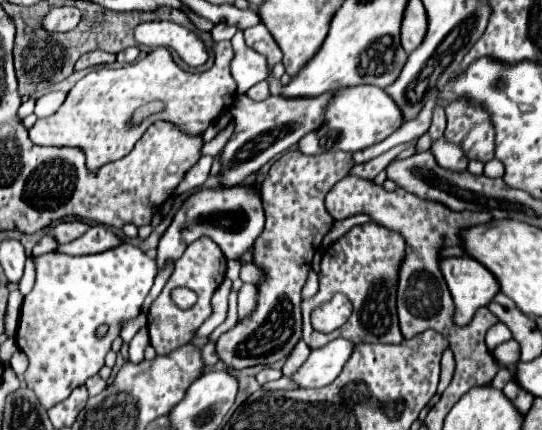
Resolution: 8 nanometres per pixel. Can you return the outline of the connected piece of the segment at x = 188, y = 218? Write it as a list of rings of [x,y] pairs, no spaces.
[[[241,186],[227,190],[203,188],[201,192],[189,196],[183,202],[183,206],[173,216],[171,226],[161,236],[155,258],[157,270],[161,272],[167,262],[177,262],[187,248],[185,244],[191,244],[193,240],[197,240],[197,236],[209,236],[211,240],[215,240],[221,246],[227,260],[241,258],[247,250],[251,250],[253,242],[263,232],[263,224],[265,224],[265,214],[255,186]]]

